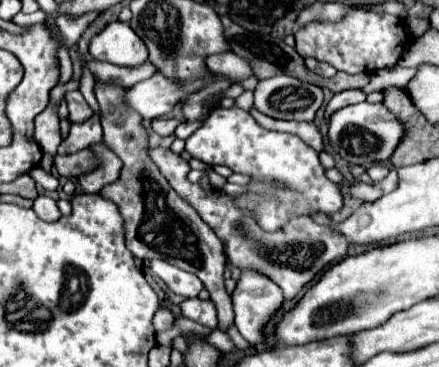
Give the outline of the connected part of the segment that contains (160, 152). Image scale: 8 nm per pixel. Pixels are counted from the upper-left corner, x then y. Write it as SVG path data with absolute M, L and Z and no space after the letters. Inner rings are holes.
M149 149L149 157L155 159L155 165L163 173L163 177L171 183L171 187L185 197L201 215L201 219L217 233L217 237L225 245L227 263L239 269L255 269L271 277L285 293L285 299L293 299L303 285L307 285L319 271L323 271L331 261L343 257L347 253L347 239L339 233L331 231L315 223L311 217L295 217L277 233L265 233L257 227L249 213L239 211L229 195L211 195L207 197L203 189L195 183L187 181L189 165L181 155L175 155L171 149ZM297 243L297 253L295 253Z

